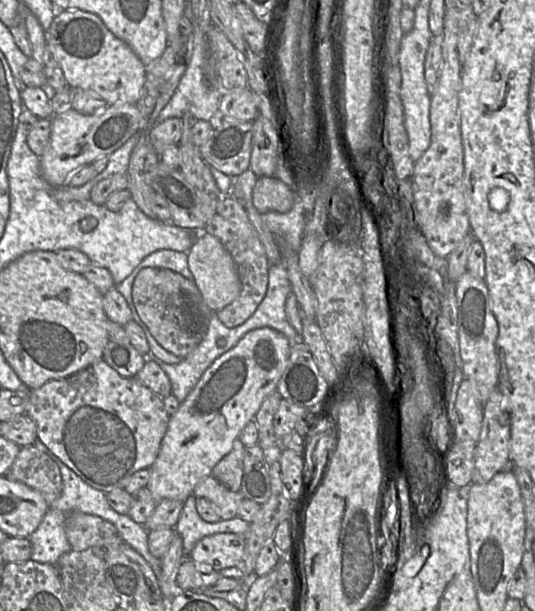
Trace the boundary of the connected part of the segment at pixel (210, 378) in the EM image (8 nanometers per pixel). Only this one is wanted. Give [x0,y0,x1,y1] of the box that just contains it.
[148,327,291,502]

